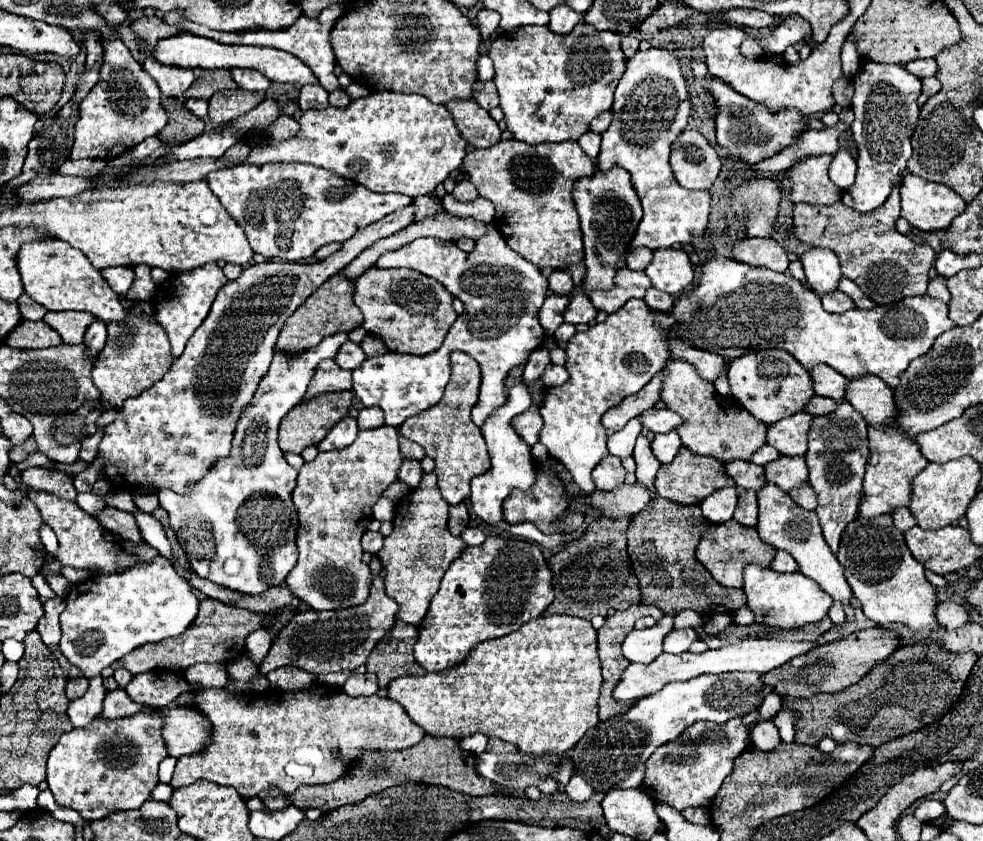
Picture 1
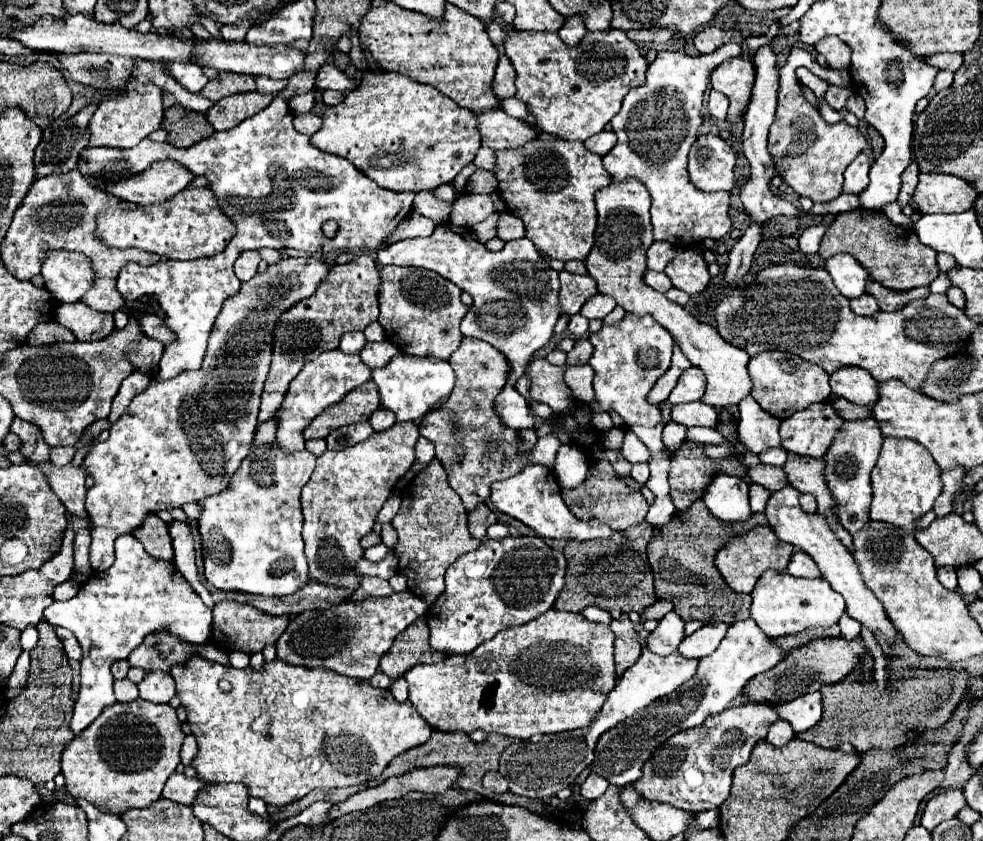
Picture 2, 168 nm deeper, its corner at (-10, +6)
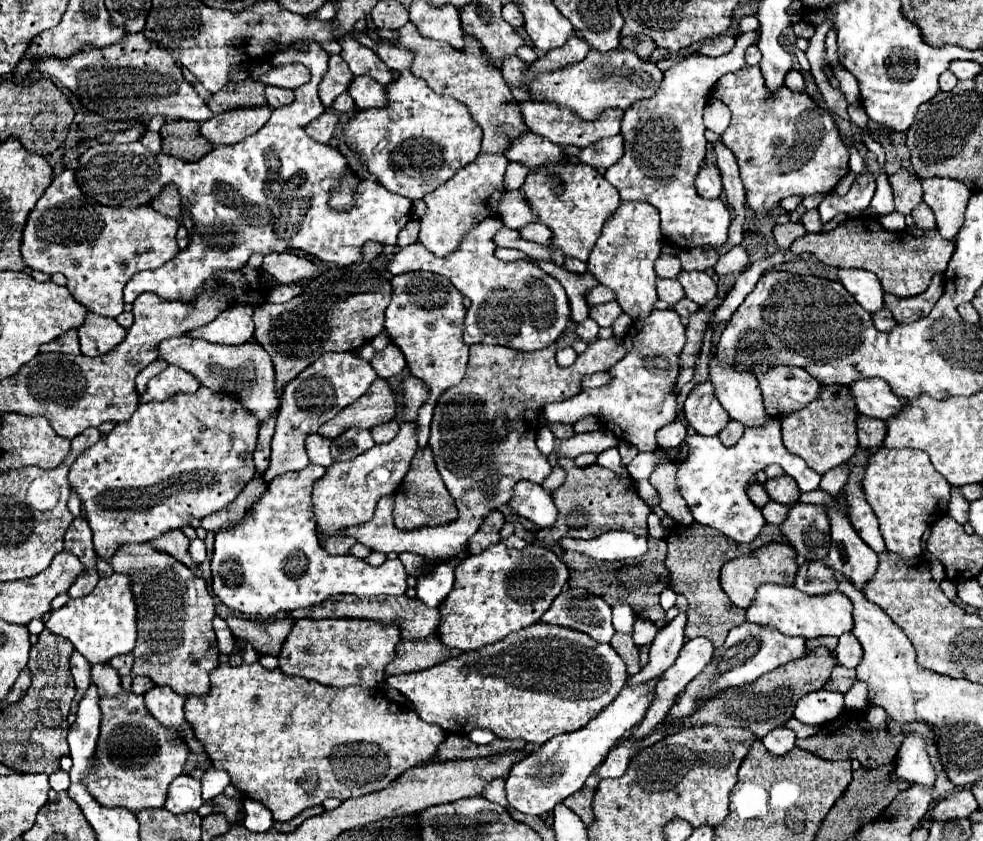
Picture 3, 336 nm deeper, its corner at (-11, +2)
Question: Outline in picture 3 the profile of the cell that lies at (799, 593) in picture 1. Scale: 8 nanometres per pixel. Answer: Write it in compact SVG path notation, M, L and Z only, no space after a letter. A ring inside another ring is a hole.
M764 583L756 591L756 599L752 601L752 605L746 609L746 619L750 623L776 629L784 635L800 635L806 639L820 635L840 637L844 631L852 629L852 603L840 591L826 593L824 597L808 597L792 585Z

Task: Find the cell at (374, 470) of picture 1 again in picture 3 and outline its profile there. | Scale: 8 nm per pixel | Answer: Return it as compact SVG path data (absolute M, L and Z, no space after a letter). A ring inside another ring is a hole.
M402 423L398 435L386 445L374 445L352 461L334 461L324 477L320 477L312 491L312 513L316 523L316 533L320 539L320 547L328 555L348 555L348 549L356 543L356 539L344 535L342 531L354 525L362 525L374 517L376 503L382 495L390 495L398 489L400 481L408 473L410 461L418 451L416 439L416 423Z

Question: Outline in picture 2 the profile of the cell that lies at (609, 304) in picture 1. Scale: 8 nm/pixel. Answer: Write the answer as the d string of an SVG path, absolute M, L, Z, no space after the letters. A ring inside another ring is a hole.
M647 271L645 281L647 281L649 287L653 287L653 289L657 289L657 291L661 291L661 293L665 293L667 289L673 287L673 285L671 285L671 279L669 279L665 273L657 273L657 271Z

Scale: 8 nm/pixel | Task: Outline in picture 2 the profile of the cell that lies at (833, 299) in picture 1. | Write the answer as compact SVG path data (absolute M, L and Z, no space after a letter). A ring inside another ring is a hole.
M863 295L859 299L851 299L851 309L857 313L857 315L865 315L865 317L871 317L879 311L879 303L875 297L871 295Z

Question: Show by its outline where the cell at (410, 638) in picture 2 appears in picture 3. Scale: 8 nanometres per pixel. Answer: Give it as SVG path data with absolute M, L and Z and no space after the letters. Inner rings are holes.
M436 635L426 637L424 641L400 641L396 645L396 657L386 667L386 675L398 675L398 673L414 673L428 667L434 667L456 653L444 645L440 645L440 639Z

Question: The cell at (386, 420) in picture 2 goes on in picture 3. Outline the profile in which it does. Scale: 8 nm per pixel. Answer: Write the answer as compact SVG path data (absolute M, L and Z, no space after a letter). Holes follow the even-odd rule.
M392 419L392 421L388 421L388 423L382 423L382 425L372 427L370 431L372 431L372 437L374 437L376 443L388 443L388 441L398 433L398 427L400 427L398 421Z

